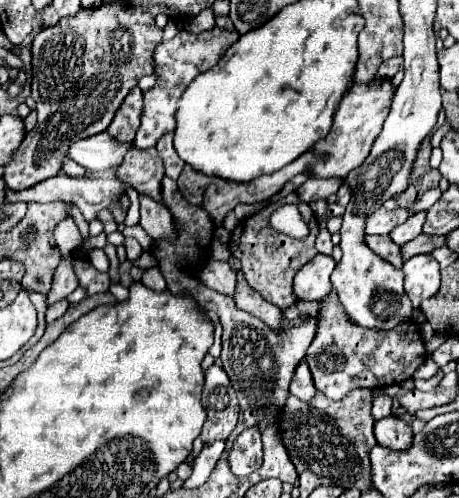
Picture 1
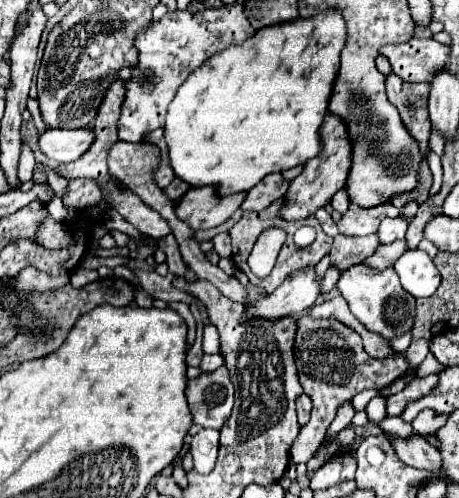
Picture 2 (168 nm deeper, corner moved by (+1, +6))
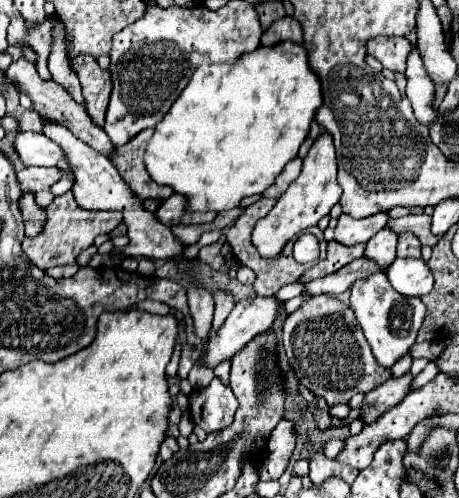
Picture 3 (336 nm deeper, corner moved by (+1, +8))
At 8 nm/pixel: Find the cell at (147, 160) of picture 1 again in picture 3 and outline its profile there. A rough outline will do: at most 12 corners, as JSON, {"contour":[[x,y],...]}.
{"contour":[[26,58],[6,78],[34,102],[40,116],[66,124],[98,152],[110,152],[106,132],[60,84],[42,80]]}

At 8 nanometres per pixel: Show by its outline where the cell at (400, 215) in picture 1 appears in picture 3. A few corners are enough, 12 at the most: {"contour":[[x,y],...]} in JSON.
{"contour":[[342,214],[334,240],[364,244],[386,226],[388,214],[354,220]]}

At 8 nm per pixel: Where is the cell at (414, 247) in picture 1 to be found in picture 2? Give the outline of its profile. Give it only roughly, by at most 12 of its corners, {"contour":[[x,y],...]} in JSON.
{"contour":[[406,240],[380,246],[364,264],[384,270],[408,250]]}

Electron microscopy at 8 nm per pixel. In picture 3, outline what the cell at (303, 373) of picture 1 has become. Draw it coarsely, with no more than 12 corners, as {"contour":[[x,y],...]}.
{"contour":[[280,420],[268,438],[260,480],[278,480],[296,446],[294,424]]}

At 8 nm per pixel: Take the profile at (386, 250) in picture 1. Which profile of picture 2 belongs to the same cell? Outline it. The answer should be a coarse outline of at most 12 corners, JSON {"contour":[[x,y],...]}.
{"contour":[[338,234],[330,260],[344,270],[378,250],[378,234]]}

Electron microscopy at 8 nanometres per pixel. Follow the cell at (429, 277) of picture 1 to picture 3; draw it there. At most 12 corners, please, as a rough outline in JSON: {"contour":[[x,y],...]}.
{"contour":[[396,258],[386,272],[402,296],[424,296],[434,278],[424,260]]}

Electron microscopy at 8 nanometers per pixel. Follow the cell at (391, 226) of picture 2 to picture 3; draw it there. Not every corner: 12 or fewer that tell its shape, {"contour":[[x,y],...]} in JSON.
{"contour":[[388,228],[368,240],[364,258],[382,270],[396,260],[396,240]]}

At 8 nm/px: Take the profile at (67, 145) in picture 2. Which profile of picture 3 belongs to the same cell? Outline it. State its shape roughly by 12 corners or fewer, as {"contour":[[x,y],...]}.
{"contour":[[18,132],[24,166],[54,166],[64,152],[42,132]]}

